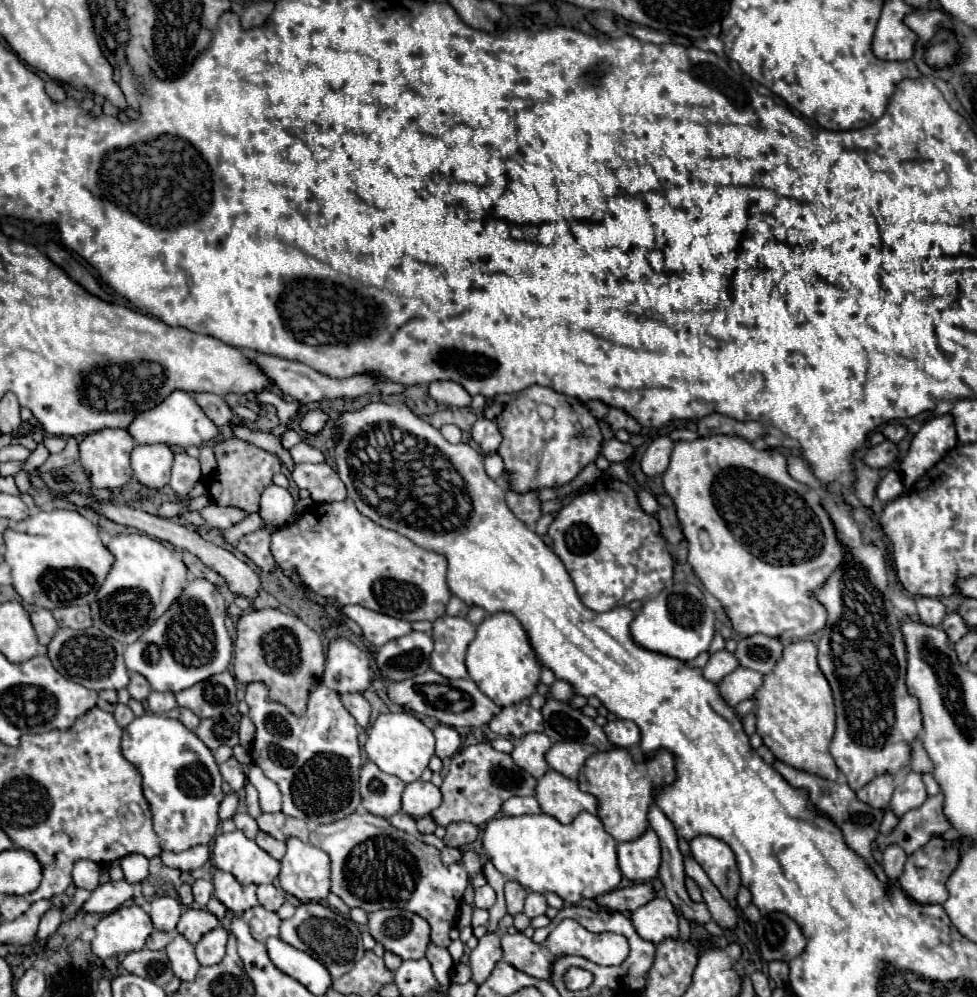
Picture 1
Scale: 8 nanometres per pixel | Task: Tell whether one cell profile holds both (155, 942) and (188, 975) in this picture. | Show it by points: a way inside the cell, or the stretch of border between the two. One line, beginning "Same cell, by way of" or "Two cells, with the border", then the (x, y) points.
Two cells, with the border (163, 952), (165, 948), (168, 946), (168, 943), (172, 941), (173, 933)

